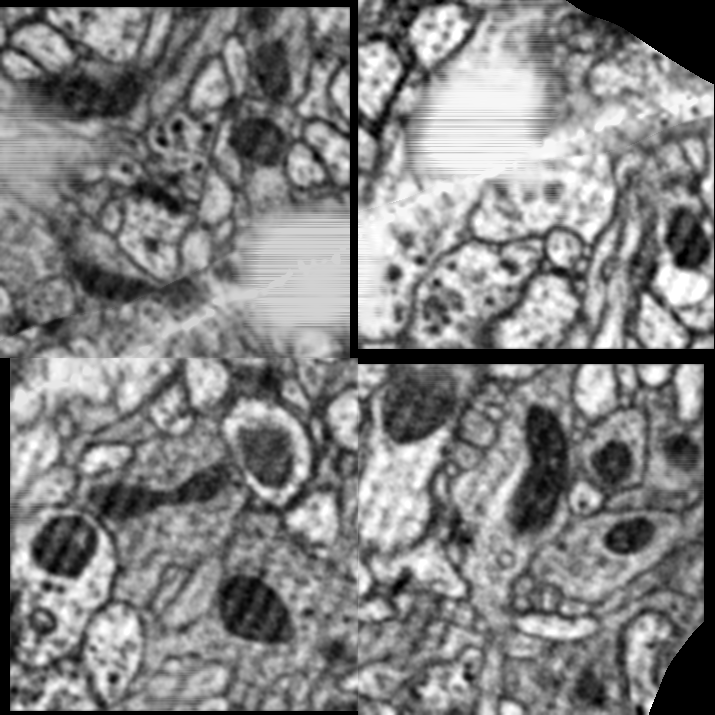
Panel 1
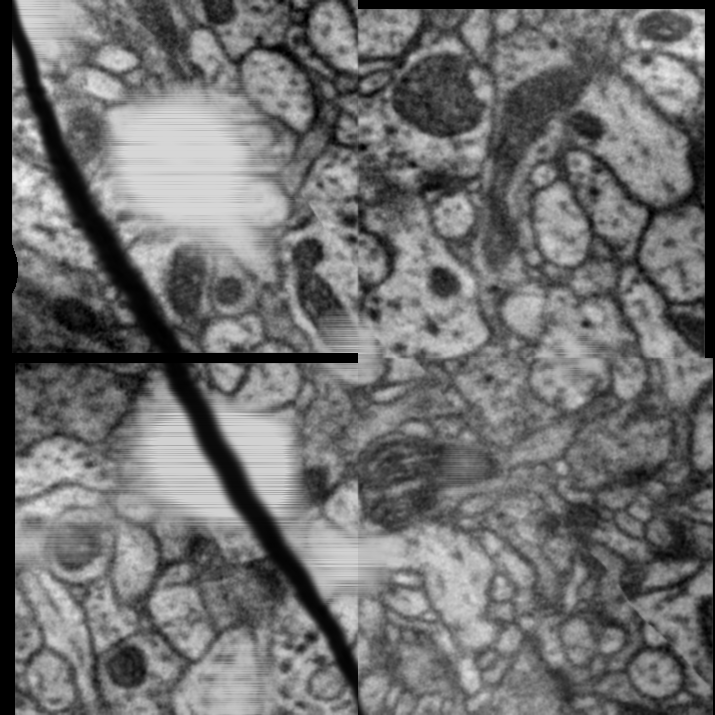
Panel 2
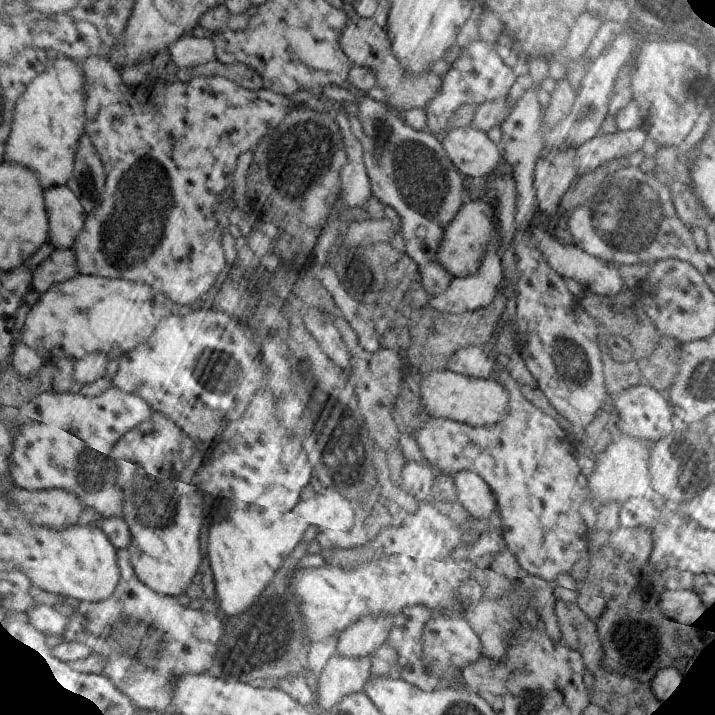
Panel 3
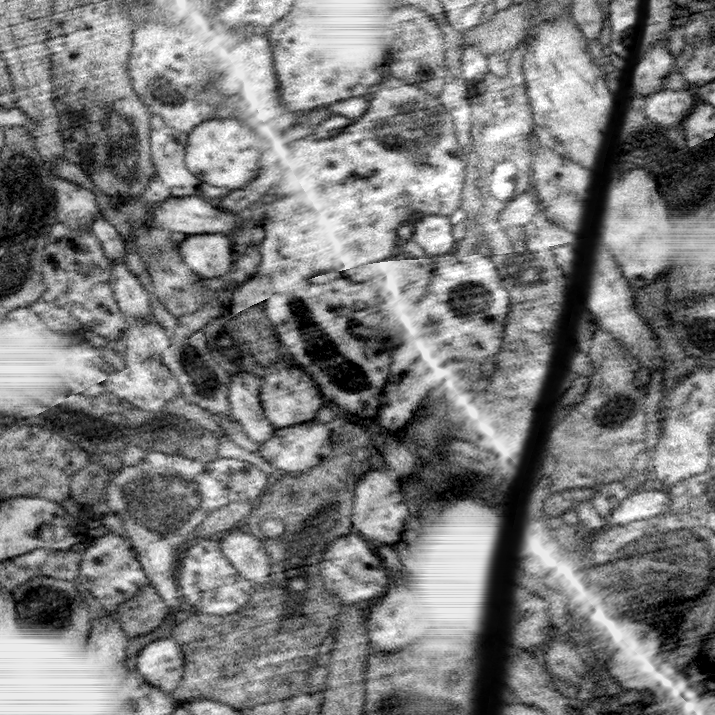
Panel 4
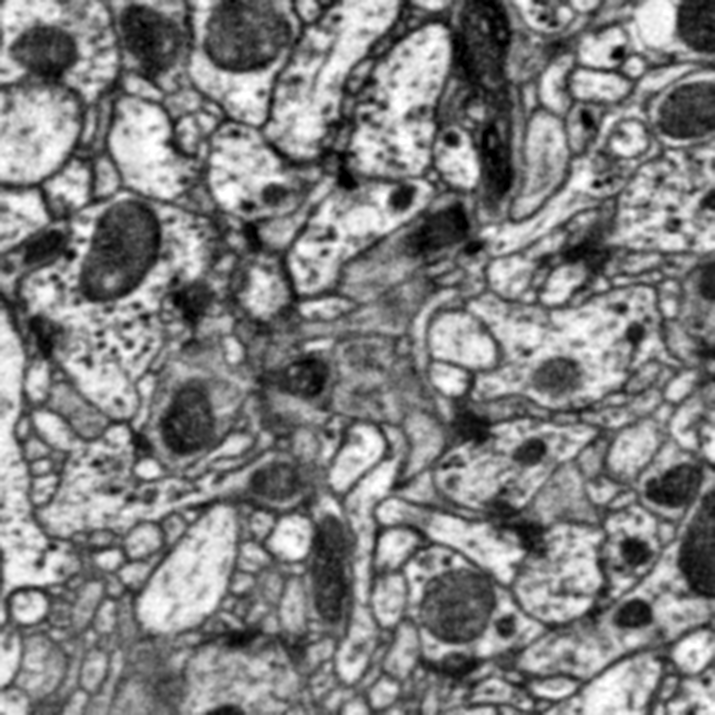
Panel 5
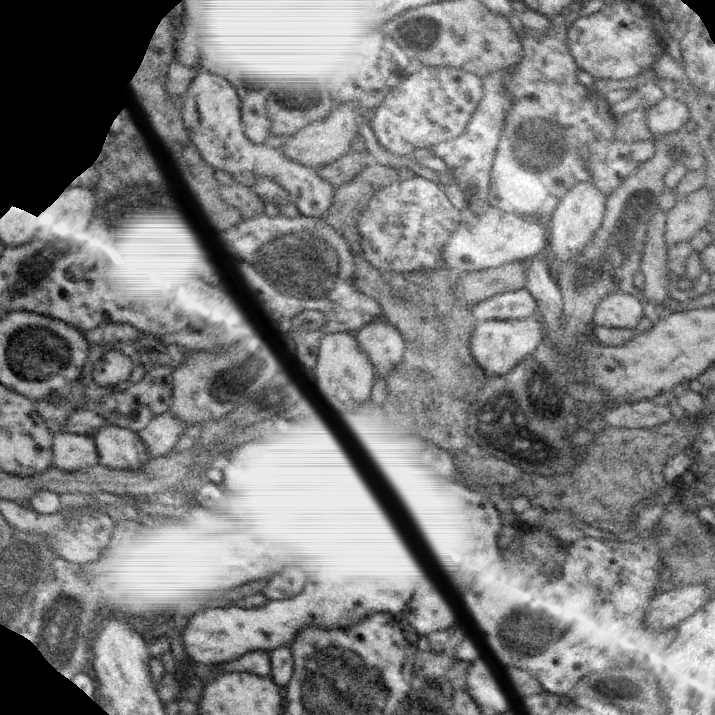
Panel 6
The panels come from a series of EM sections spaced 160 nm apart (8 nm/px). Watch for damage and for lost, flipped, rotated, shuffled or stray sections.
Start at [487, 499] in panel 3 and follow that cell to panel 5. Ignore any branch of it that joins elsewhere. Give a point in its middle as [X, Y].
[692, 200]

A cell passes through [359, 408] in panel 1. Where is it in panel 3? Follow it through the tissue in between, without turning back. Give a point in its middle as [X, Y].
[466, 238]

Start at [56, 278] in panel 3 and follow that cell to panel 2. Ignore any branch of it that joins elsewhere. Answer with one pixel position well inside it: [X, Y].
[597, 277]

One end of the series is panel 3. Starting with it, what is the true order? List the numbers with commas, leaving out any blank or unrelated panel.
3, 5, 6, 2, 4, 1

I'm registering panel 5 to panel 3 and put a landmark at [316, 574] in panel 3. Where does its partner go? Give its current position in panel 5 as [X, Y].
[471, 117]

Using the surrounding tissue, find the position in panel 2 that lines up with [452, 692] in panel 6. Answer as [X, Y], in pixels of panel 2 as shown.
[530, 166]

